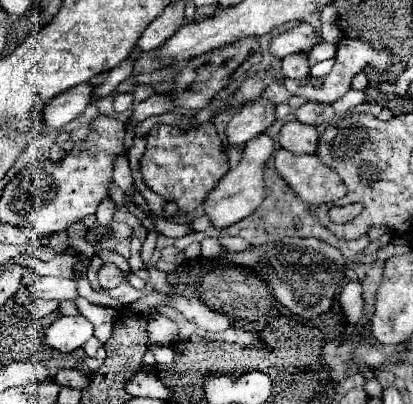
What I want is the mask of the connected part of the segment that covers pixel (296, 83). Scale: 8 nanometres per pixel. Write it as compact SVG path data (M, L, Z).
M341 40L339 52L335 56L333 70L323 78L323 88L313 88L307 80L283 80L285 88L293 96L301 96L305 100L315 100L321 104L333 104L339 100L349 88L351 78L371 62L373 48L361 40Z

